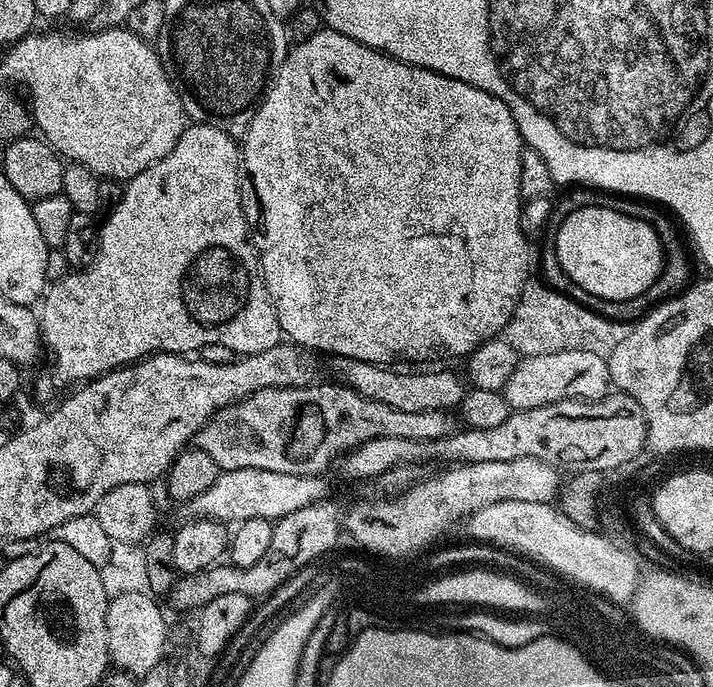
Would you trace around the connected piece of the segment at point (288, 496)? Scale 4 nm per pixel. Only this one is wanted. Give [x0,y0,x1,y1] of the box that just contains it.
[183,470,325,526]

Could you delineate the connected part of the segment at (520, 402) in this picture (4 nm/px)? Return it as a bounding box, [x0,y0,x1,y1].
[504,351,610,409]

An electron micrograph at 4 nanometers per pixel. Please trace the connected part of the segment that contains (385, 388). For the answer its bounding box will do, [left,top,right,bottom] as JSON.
[331,354,466,412]

